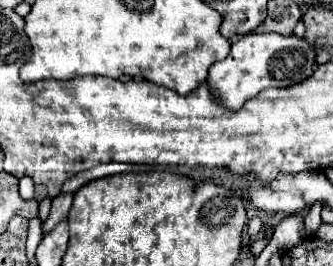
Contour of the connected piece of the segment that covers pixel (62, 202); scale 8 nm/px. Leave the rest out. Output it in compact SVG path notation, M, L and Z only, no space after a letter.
M59 193L53 199L49 219L43 223L43 233L49 233L51 227L55 227L59 223L59 219L65 219L69 213L69 207L71 207L71 193Z

